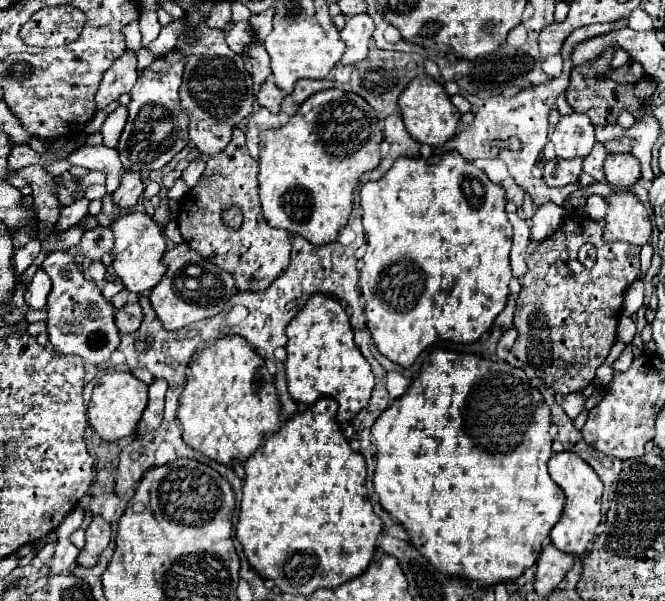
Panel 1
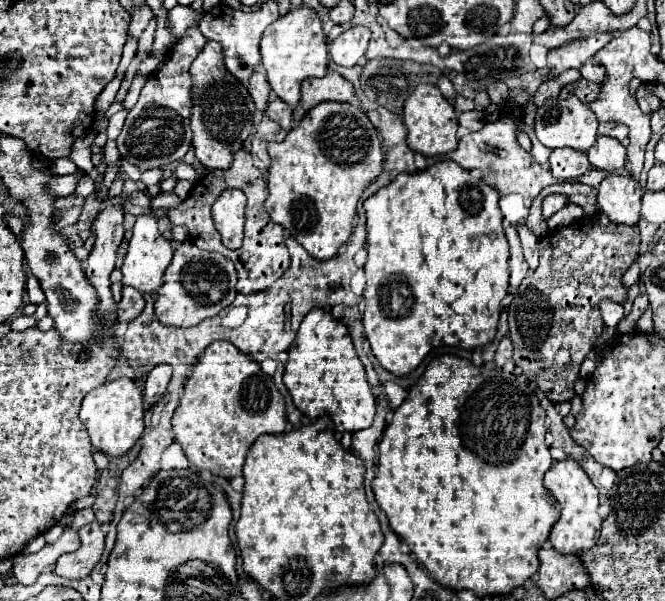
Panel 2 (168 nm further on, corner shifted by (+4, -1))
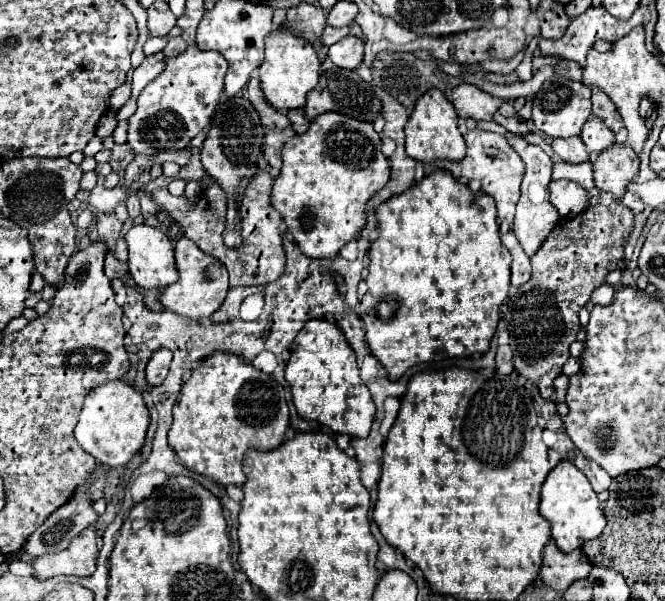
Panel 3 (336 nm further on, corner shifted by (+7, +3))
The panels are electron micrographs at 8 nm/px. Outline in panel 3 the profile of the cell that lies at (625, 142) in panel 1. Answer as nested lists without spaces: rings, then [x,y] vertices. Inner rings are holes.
[[[593,86],[593,114],[595,114],[597,118],[601,118],[603,122],[607,122],[607,126],[609,126],[613,132],[619,132],[619,130],[623,128],[623,120],[621,120],[619,112],[617,112],[615,104],[613,104],[613,102],[609,100],[609,96],[607,96],[601,88],[597,88],[597,86]]]

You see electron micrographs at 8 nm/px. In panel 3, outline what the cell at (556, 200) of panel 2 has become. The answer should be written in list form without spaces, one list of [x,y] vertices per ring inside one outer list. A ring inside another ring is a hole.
[[[551,180],[549,194],[551,194],[549,200],[557,208],[561,218],[581,216],[591,208],[589,192],[573,180]]]

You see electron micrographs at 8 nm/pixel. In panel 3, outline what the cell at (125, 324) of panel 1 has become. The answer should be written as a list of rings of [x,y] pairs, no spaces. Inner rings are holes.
[[[111,253],[106,255],[104,271],[110,280],[114,278],[124,279],[129,274],[128,264],[119,262]]]

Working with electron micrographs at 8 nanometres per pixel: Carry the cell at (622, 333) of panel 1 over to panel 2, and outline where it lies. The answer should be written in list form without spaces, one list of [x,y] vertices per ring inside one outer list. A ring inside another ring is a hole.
[[[604,300],[604,302],[600,304],[600,308],[602,308],[602,320],[604,320],[604,324],[606,324],[608,328],[616,328],[618,322],[624,318],[622,306],[620,306],[620,304],[614,304],[612,300]]]

